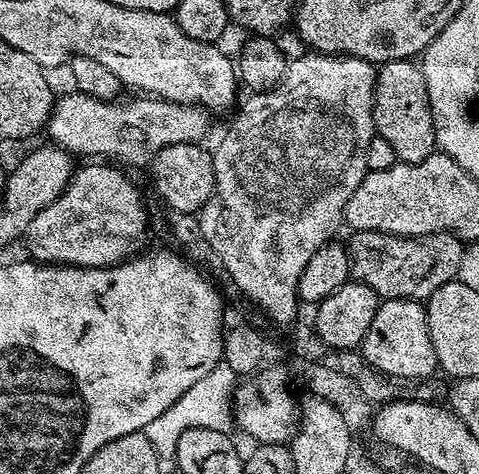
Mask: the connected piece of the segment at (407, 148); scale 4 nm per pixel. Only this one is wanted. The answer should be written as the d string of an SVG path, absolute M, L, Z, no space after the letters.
M402 58L384 62L378 67L373 96L373 120L376 135L390 144L398 161L420 162L436 153L429 92L425 88L423 67L418 61Z

